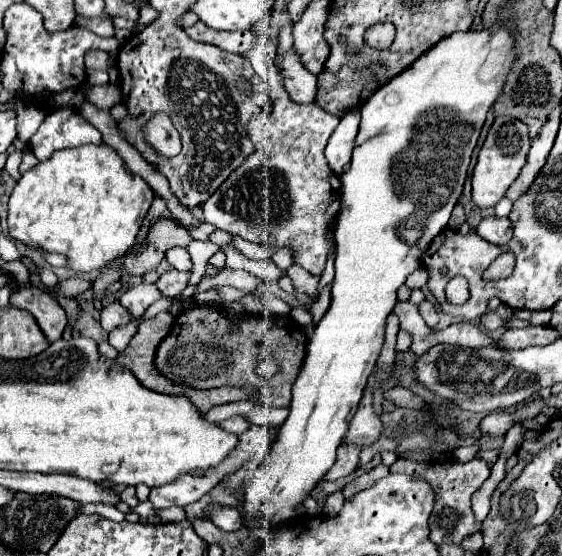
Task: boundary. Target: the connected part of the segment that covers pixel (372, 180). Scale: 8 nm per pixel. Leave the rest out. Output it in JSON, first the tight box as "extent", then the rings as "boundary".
{"extent":[244,26,516,524],"boundary":[[[502,26],[484,28],[480,32],[454,32],[420,56],[400,76],[384,84],[384,88],[378,88],[364,102],[364,108],[360,108],[362,122],[352,152],[352,164],[350,170],[340,176],[342,208],[334,230],[336,276],[332,282],[332,304],[308,342],[302,370],[292,388],[290,416],[282,424],[266,464],[260,466],[260,472],[246,484],[244,512],[250,518],[266,518],[276,524],[286,522],[296,514],[296,508],[312,492],[316,482],[332,468],[336,448],[342,444],[362,398],[362,390],[376,368],[384,344],[386,318],[396,306],[396,290],[404,284],[406,276],[420,266],[420,256],[428,250],[434,236],[446,228],[450,212],[462,194],[480,128],[490,106],[500,96],[506,74],[516,58],[512,42],[512,32]]]}

